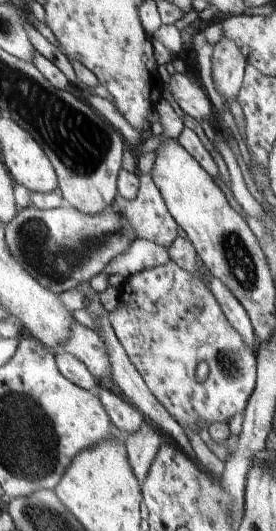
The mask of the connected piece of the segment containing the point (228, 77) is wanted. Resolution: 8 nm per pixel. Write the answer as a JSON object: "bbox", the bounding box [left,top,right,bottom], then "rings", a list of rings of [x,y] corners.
{"bbox":[213,37,246,100],"rings":[[[222,37],[214,48],[213,78],[222,97],[236,100],[246,77],[246,55],[230,38]]]}

